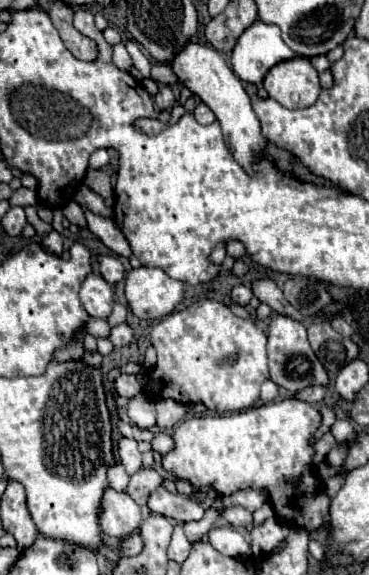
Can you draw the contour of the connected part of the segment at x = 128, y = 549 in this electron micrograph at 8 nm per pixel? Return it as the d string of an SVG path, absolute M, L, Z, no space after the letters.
M134 531L132 535L128 535L126 539L120 541L120 553L122 555L138 555L142 551L142 539L140 539L140 533Z

